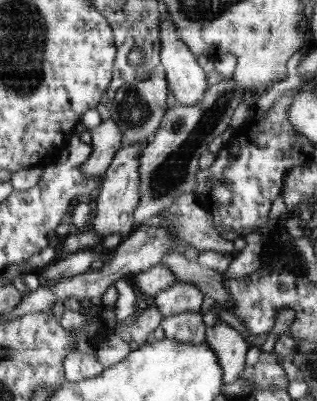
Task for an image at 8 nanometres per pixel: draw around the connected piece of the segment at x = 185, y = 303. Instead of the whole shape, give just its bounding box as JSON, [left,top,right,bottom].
[150,282,204,317]

